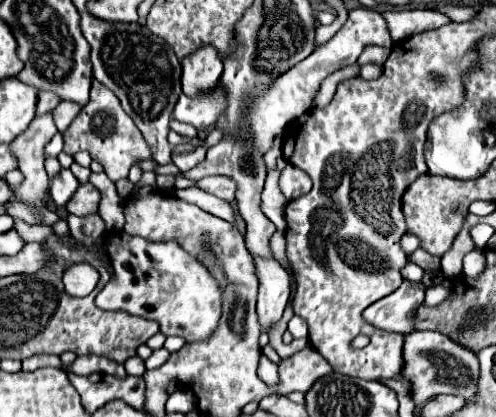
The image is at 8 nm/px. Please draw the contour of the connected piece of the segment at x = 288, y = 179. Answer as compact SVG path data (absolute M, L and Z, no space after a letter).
M287 164L287 168L283 168L283 174L279 178L279 188L287 200L295 200L311 190L311 178L297 166Z

